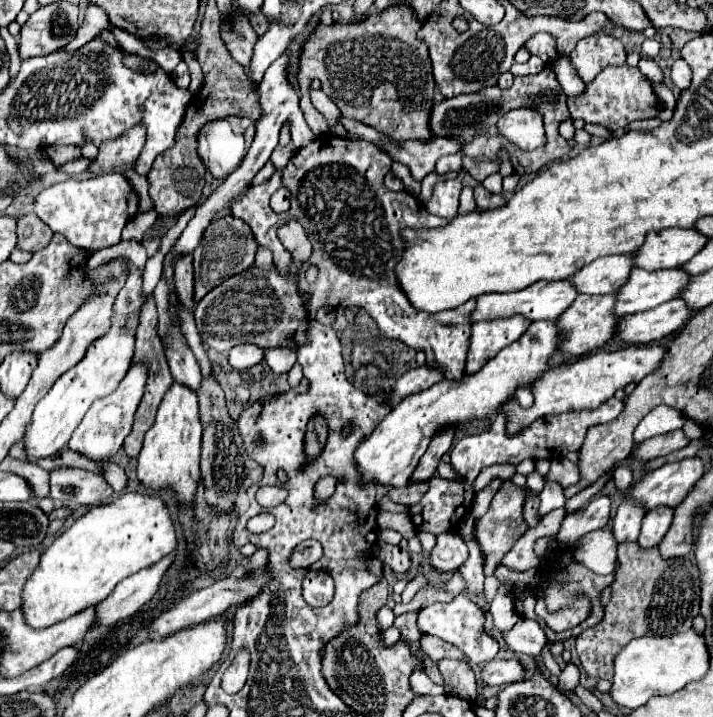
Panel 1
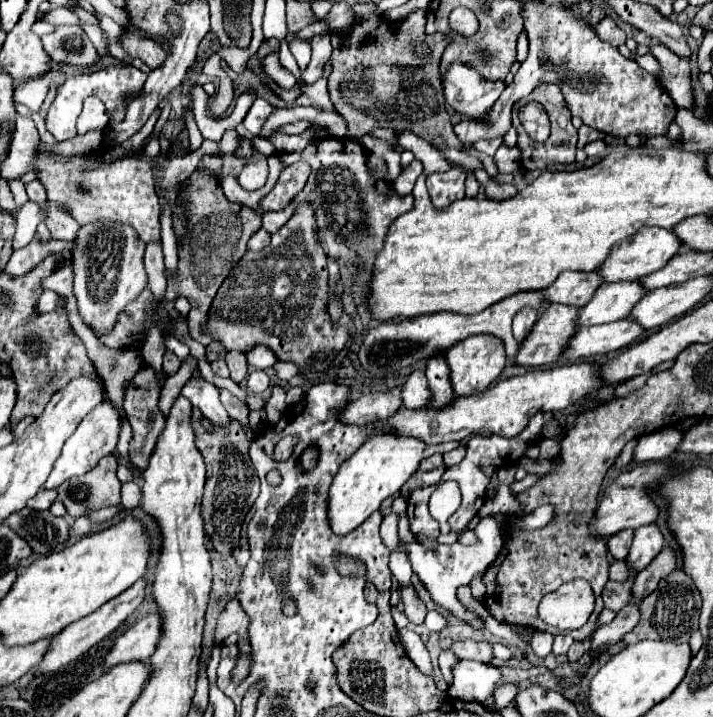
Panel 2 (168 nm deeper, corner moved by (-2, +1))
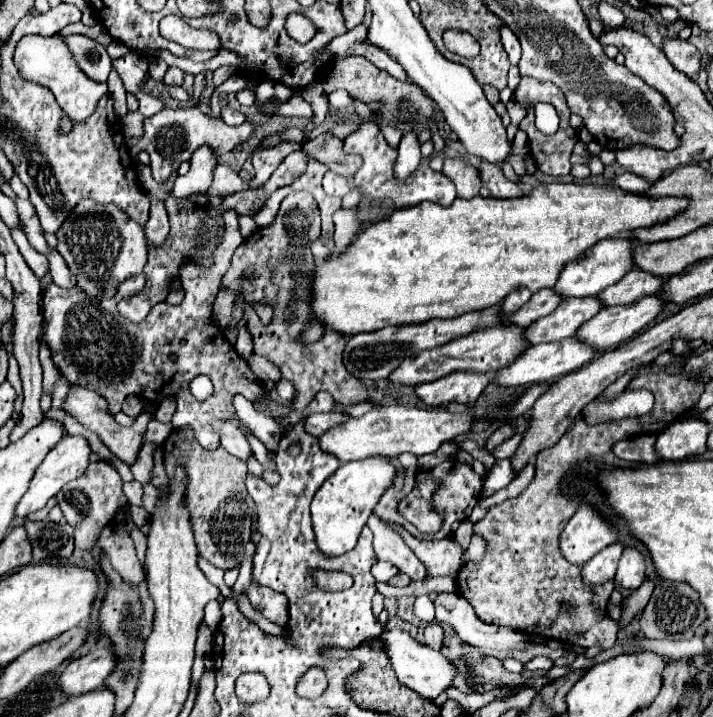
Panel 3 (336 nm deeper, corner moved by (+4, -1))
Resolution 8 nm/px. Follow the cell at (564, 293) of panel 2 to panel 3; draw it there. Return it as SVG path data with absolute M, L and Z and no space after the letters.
M540 289L528 303L524 303L524 307L520 307L520 311L516 311L516 315L504 315L504 311L500 311L500 323L528 327L536 319L552 313L560 305L560 301L562 297L556 295L552 289Z

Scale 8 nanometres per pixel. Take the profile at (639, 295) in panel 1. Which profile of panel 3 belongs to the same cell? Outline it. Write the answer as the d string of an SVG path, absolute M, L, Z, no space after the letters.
M570 297L562 301L564 303L560 303L556 311L552 311L546 317L540 317L536 323L526 327L524 339L528 345L540 345L572 337L582 323L592 319L602 309L598 297L584 297L584 299Z

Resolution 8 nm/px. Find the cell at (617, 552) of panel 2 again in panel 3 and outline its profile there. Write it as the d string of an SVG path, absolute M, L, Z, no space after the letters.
M612 543L600 555L594 555L584 567L582 567L582 581L586 585L602 585L606 581L614 579L618 559L622 555L622 545Z

